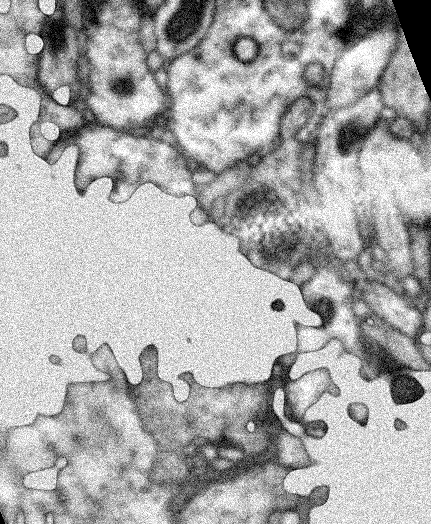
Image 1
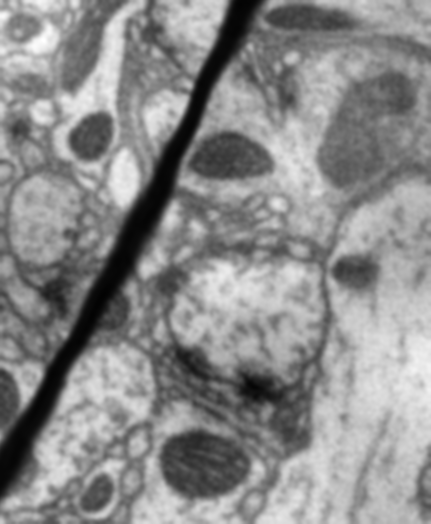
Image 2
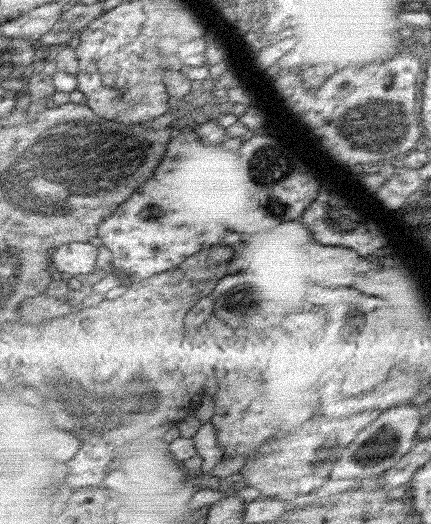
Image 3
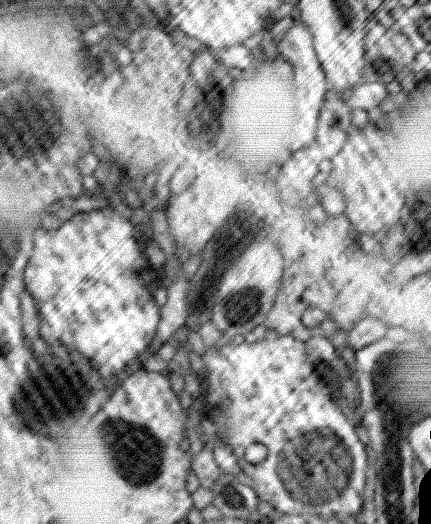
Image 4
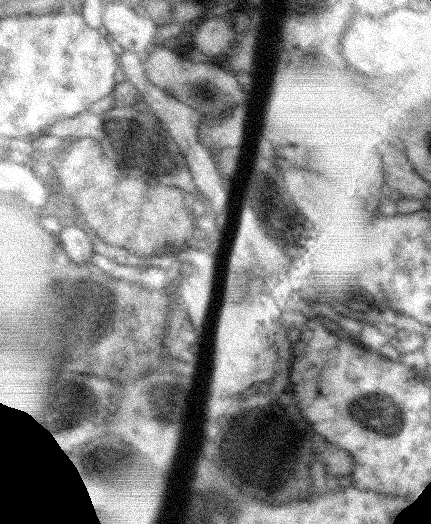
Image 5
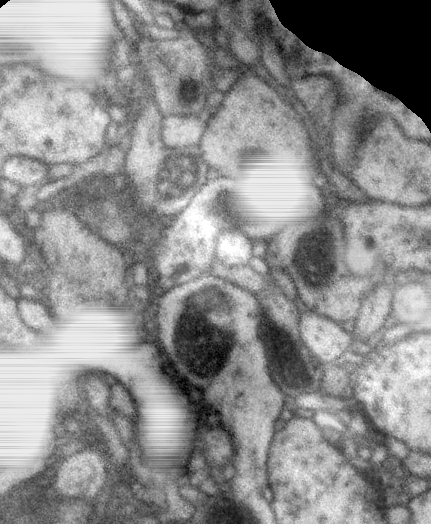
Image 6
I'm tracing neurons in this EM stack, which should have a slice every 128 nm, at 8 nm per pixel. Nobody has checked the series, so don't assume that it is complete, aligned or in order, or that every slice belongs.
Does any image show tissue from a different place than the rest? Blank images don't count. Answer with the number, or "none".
3

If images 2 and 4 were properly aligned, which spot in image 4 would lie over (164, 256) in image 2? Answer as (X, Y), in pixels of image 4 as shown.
(175, 243)

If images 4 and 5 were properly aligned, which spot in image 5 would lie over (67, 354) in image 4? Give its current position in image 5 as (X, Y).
(233, 405)

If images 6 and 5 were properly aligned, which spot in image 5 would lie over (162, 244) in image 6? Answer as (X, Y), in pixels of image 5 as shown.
(203, 166)

